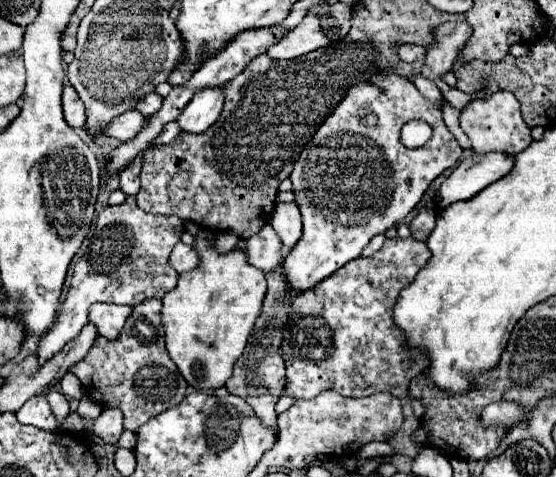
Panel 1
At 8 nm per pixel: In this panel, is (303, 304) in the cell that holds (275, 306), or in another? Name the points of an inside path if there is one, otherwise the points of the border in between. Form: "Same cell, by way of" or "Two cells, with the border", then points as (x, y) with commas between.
Two cells, with the border (284, 386), (285, 363), (281, 356), (280, 347), (283, 339), (283, 330), (286, 323), (288, 323), (291, 313), (293, 296)

